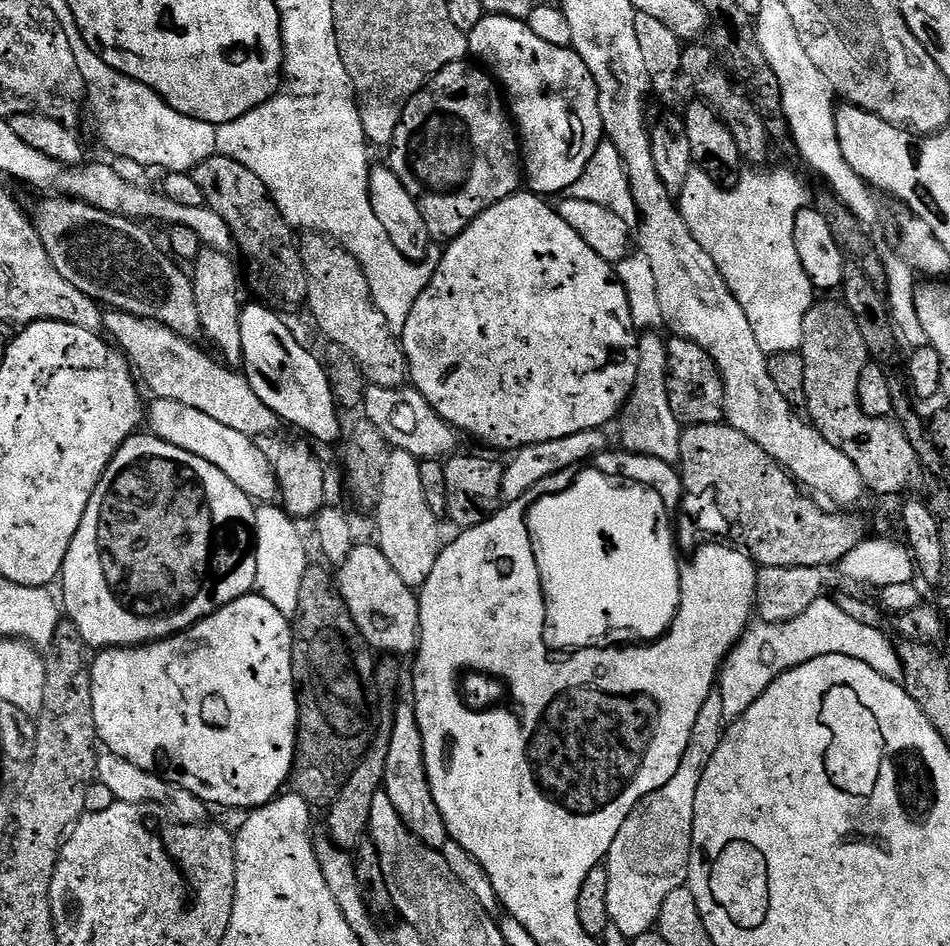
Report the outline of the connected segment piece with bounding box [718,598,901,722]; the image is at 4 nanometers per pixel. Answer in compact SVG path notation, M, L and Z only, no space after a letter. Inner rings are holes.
M832 598L816 600L810 606L806 606L806 610L802 614L798 614L798 618L785 624L749 623L748 629L744 631L740 641L729 652L718 677L718 691L722 698L722 714L725 721L731 722L737 720L742 714L746 714L746 710L750 710L750 706L754 706L754 702L758 698L762 698L762 694L767 688L782 674L786 674L814 658L822 658L830 654L858 658L858 662L866 662L866 666L870 666L870 670L878 670L878 674L882 674L887 680L896 680L901 675L900 654L897 645L895 643L892 645L882 633L880 628L862 626L862 622L854 622L854 618L842 614L842 610Z

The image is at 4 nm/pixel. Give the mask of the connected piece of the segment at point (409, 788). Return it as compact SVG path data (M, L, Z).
M411 703L400 704L392 716L392 733L386 736L388 753L386 754L386 774L382 791L394 802L394 810L402 822L426 846L444 849L450 843L446 822L434 802L432 787L428 781L428 771L424 761L424 743L420 727L416 721L416 709Z

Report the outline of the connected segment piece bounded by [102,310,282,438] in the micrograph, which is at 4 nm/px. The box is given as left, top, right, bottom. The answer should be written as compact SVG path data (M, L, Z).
M115 310L103 313L102 328L114 341L115 347L124 353L142 384L144 379L143 387L148 387L155 399L173 400L182 406L202 410L202 414L210 414L210 418L222 422L222 426L230 426L230 430L238 430L253 438L275 433L279 429L276 427L281 427L280 417L262 402L262 398L258 398L258 394L254 394L247 376L225 366L219 359L211 360L185 336L174 334L174 330L155 321Z

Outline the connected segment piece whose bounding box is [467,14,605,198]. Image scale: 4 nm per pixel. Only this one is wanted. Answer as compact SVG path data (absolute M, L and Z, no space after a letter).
M486 14L467 37L469 53L477 56L475 59L506 93L522 145L522 172L527 187L544 198L552 198L555 192L567 193L582 178L594 150L605 139L592 71L578 53L550 46L523 20Z

